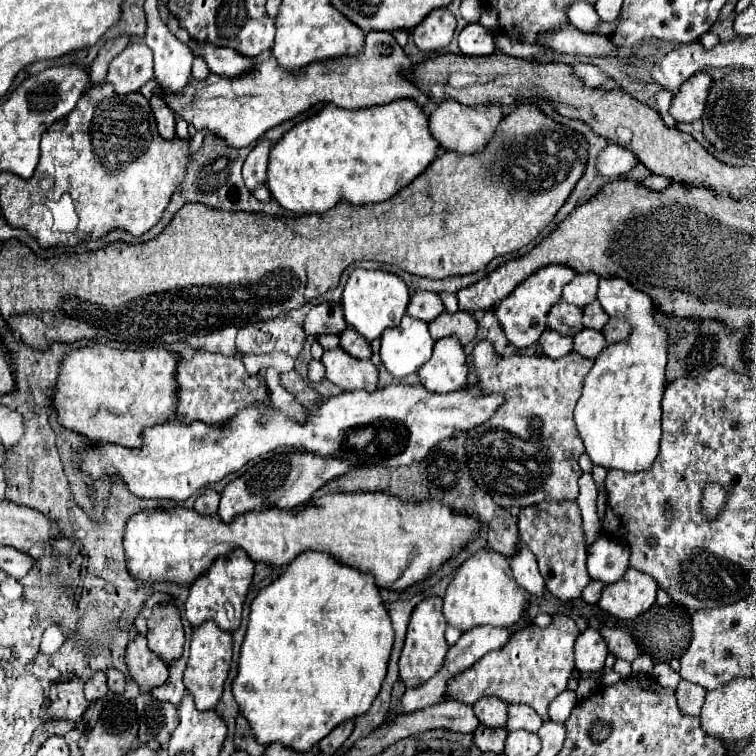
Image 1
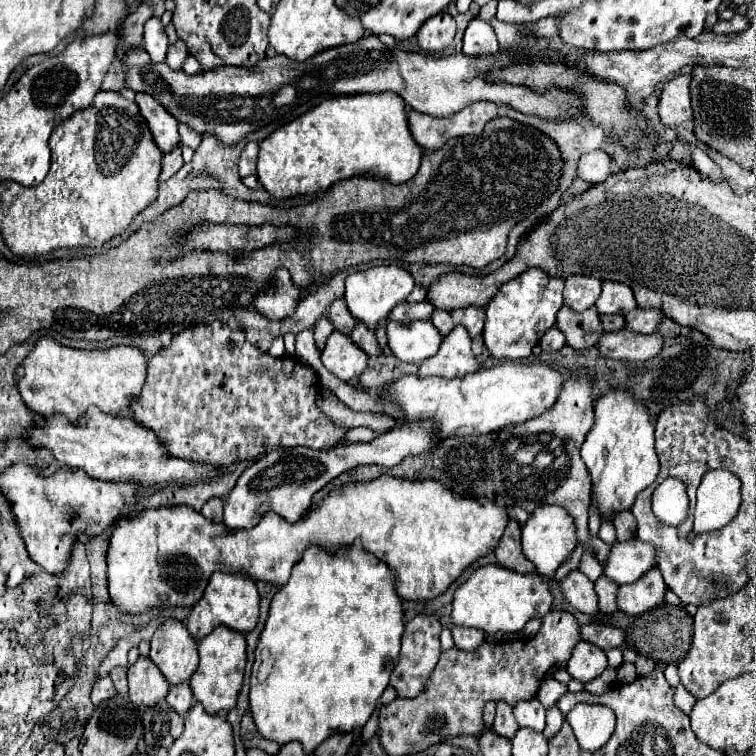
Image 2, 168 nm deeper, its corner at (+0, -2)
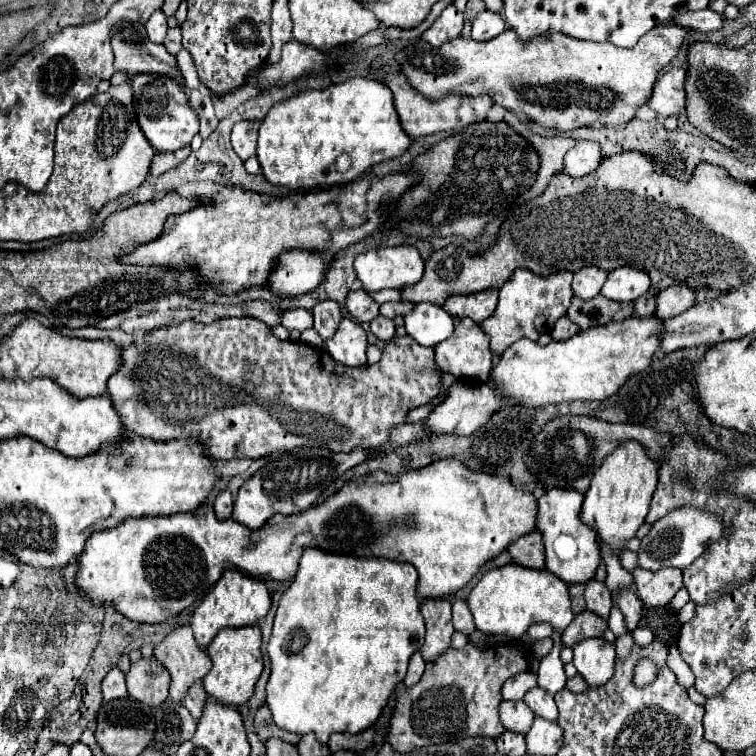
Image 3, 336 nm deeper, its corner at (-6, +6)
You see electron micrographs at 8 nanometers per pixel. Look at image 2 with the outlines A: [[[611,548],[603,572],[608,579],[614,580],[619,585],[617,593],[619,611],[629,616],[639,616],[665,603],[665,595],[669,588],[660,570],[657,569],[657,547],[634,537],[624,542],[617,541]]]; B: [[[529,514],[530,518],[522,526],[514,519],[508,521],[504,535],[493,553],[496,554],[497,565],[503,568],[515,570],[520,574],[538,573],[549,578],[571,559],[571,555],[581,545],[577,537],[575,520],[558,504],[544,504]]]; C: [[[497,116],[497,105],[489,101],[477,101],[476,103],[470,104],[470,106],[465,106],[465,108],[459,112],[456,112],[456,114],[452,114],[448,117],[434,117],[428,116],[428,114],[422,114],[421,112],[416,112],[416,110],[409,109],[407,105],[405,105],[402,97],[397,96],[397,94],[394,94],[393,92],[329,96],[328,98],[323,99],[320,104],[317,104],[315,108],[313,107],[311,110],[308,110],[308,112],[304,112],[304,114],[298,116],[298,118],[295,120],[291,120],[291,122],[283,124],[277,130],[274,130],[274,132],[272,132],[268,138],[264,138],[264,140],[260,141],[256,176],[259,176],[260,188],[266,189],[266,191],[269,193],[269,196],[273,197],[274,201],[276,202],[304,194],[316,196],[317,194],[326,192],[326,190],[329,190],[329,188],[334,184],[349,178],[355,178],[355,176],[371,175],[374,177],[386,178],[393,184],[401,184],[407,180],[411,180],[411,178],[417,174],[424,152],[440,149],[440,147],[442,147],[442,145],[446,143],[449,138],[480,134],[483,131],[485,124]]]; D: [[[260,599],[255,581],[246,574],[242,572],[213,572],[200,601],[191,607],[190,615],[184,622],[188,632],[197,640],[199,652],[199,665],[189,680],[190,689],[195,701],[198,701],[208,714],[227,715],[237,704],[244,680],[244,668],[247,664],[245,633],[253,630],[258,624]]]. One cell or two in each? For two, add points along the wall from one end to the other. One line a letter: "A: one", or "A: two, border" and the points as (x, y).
A: two, border (656, 568), (650, 569), (630, 583), (619, 585)
B: two, border (521, 526), (520, 542), (522, 553), (533, 565), (535, 572)
C: two, border (408, 108), (406, 118), (409, 133), (424, 151)
D: two, border (244, 633), (231, 629), (226, 625), (218, 625), (208, 635), (197, 641)

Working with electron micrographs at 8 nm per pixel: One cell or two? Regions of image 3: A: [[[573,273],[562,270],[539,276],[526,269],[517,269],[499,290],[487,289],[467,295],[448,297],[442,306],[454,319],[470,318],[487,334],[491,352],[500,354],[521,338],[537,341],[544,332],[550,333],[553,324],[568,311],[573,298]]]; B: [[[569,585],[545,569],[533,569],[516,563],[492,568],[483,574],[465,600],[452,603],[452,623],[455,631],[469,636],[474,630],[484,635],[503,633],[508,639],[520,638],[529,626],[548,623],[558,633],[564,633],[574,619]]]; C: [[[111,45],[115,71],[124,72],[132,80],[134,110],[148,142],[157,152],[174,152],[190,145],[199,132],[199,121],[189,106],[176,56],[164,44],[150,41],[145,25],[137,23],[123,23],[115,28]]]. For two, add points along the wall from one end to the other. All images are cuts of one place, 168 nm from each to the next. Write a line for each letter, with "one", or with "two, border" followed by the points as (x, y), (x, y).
A: two, border (499, 290), (495, 309), (478, 324)
B: two, border (465, 601), (471, 615), (476, 628)
C: two, border (130, 77), (146, 72), (164, 74), (183, 89)

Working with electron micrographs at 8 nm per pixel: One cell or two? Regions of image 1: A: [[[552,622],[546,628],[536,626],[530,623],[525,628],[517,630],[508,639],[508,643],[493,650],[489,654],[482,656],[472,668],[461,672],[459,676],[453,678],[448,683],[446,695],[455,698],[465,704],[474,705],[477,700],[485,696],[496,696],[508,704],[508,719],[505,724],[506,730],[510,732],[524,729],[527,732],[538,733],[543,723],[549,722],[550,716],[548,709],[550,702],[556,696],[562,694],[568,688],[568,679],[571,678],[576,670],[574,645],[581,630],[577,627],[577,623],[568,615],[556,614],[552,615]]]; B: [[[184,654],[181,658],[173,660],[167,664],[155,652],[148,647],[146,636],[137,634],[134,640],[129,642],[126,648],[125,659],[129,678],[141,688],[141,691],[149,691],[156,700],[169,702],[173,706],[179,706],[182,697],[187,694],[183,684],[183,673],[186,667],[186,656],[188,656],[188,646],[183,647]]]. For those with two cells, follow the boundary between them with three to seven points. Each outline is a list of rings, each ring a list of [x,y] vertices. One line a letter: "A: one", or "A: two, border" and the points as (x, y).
A: two, border (508, 704), (527, 703), (541, 717), (543, 722)
B: two, border (168, 664), (168, 676), (163, 683), (148, 690)

